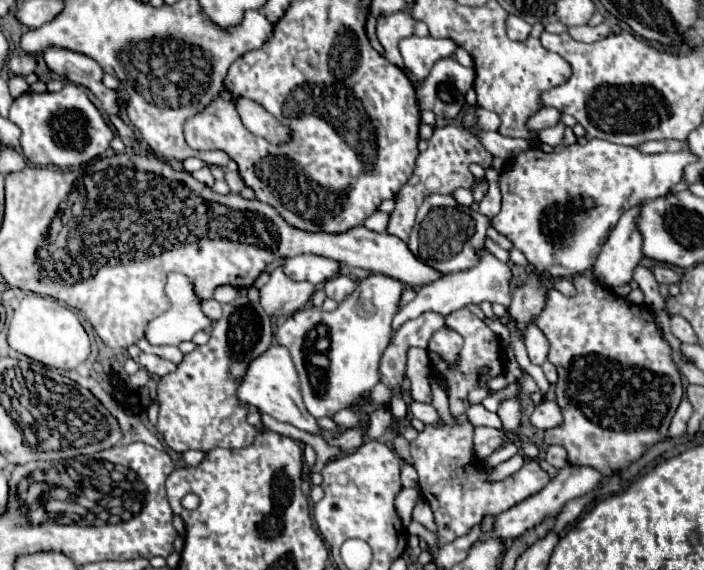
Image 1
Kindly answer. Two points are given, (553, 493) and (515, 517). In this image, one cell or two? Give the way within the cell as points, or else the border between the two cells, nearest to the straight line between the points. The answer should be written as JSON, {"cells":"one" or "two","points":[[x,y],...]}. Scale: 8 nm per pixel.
{"cells":"one","points":[[538,504]]}

